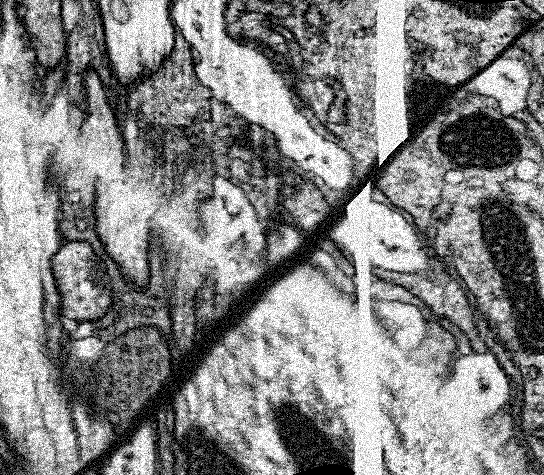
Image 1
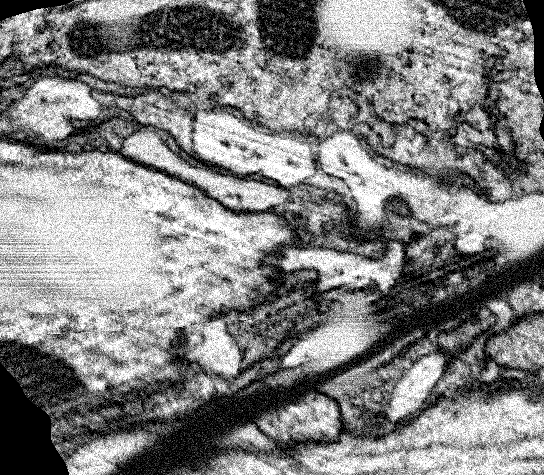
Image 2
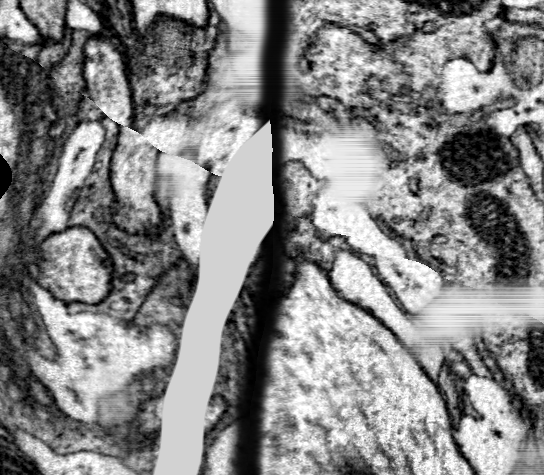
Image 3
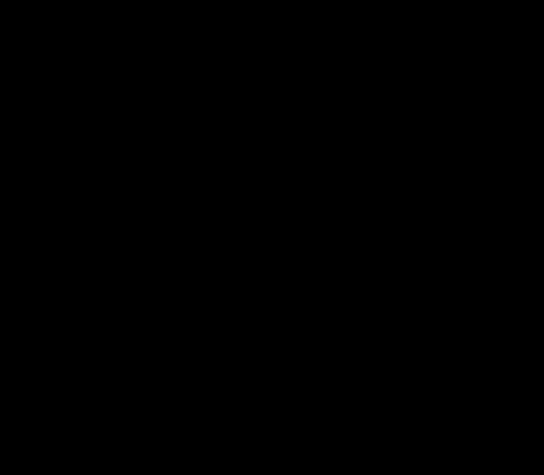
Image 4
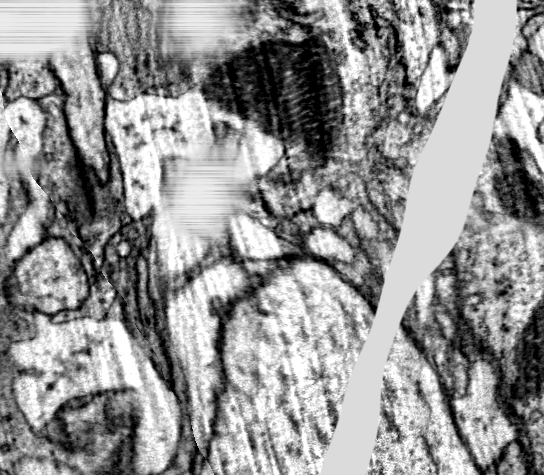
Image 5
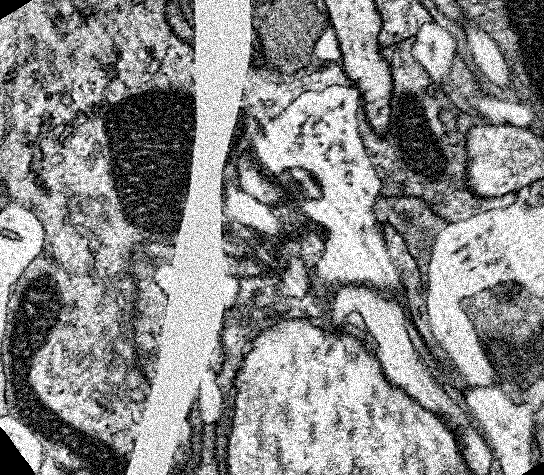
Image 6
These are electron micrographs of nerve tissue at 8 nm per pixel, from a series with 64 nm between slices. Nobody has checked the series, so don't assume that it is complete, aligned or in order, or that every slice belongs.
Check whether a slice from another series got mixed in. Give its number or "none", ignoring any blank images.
none

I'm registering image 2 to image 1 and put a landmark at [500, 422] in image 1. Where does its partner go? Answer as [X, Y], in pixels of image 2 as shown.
[20, 94]

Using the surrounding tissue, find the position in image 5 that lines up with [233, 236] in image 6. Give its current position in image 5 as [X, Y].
[285, 181]

